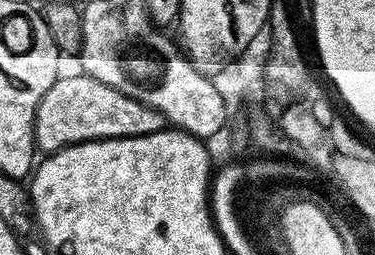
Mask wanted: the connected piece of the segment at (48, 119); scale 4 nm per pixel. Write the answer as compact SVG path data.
M76 72L76 77L60 76L45 91L35 112L35 143L40 154L56 153L77 143L104 141L114 137L144 137L164 128L165 122L157 111L145 107L137 99L101 83L101 79Z

